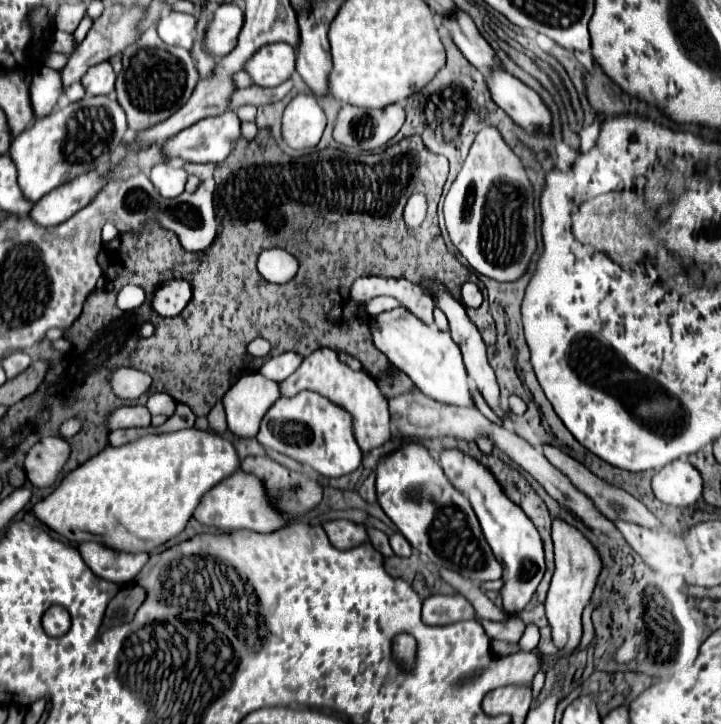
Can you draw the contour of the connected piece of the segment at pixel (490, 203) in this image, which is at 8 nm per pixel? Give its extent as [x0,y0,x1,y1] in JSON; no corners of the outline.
[443,128,537,282]

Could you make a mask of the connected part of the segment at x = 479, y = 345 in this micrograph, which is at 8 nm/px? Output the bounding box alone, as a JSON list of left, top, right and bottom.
[427,282,511,422]

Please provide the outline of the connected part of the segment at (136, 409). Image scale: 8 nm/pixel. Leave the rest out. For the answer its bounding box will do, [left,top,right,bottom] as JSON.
[107,406,151,430]

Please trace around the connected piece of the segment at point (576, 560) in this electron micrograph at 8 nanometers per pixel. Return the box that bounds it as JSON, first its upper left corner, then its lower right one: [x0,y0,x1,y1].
[545,520,601,654]

